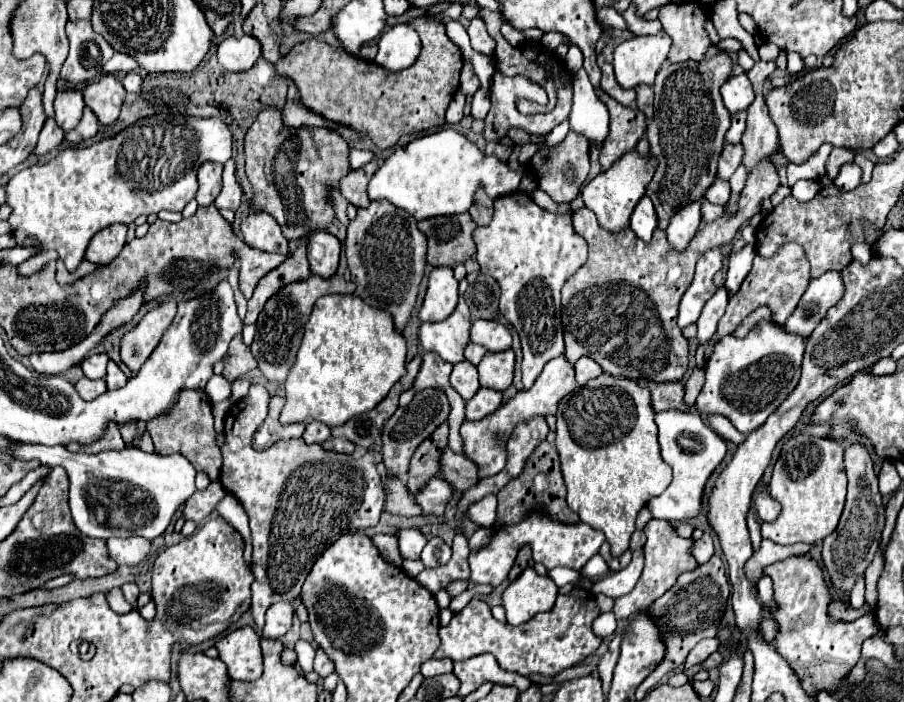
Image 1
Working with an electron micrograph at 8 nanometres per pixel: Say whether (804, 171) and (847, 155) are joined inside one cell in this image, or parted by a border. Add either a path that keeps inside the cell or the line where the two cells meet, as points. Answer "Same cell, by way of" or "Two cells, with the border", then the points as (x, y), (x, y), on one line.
Two cells, with the border (826, 175), (826, 164), (828, 163), (831, 151), (834, 149), (834, 147)

